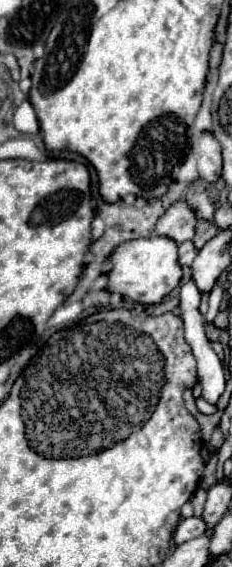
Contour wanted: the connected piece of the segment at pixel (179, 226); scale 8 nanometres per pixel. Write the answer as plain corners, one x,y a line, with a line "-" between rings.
180,199
158,219
156,235
168,235
176,243
182,243
186,239
194,239
196,223
198,223
196,213
184,199

